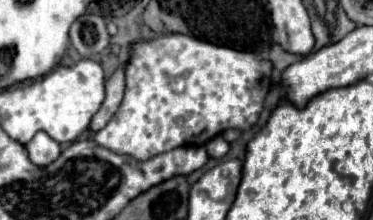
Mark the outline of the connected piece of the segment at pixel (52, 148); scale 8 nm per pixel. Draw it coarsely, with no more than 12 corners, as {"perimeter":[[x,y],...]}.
{"perimeter":[[40,131],[26,143],[34,165],[58,159],[60,145]]}

